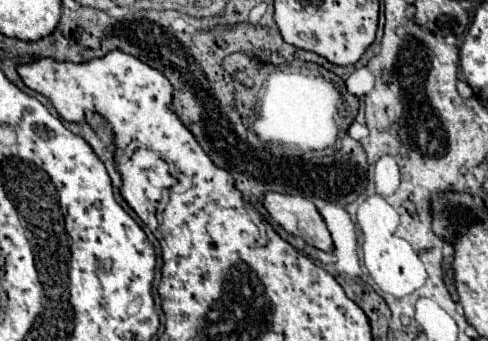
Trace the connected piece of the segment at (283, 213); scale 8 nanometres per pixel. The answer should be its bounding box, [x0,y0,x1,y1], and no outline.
[262,191,332,251]

